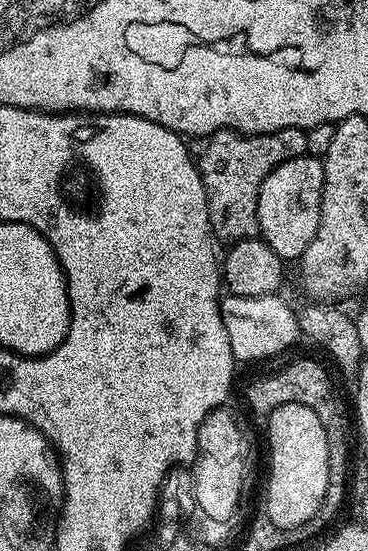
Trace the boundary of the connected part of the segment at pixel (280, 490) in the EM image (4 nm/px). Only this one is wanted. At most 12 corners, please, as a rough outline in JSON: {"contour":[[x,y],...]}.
{"contour":[[287,402],[269,423],[263,512],[300,530],[329,481],[327,430]]}

